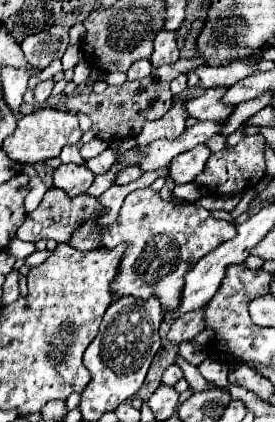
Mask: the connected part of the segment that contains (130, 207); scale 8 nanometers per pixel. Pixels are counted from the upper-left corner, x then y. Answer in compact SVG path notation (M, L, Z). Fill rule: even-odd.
M150 187L132 191L112 225L100 225L96 221L96 227L100 233L100 249L114 249L120 243L128 245L122 255L122 263L118 265L118 279L110 283L114 299L126 295L148 299L154 295L158 297L164 313L170 307L178 307L178 295L182 295L182 279L186 271L190 271L200 257L236 235L234 225L214 219L210 211L192 203L172 205Z

